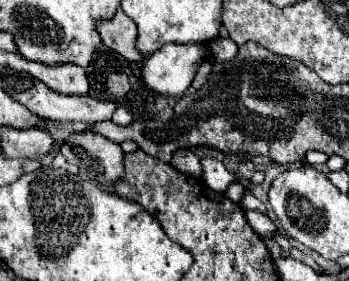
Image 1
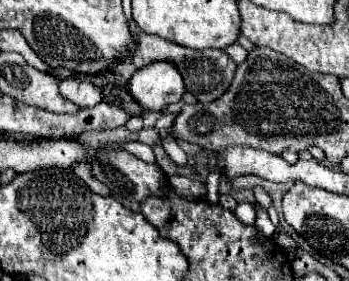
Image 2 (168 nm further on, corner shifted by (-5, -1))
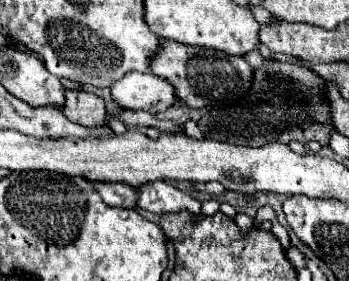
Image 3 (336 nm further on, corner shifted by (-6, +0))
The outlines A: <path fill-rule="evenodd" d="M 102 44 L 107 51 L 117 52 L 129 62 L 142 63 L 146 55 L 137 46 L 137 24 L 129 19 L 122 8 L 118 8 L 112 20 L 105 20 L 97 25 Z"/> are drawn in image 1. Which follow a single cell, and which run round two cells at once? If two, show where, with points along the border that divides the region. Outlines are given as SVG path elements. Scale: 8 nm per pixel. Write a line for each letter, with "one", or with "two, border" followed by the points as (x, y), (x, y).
A: one

